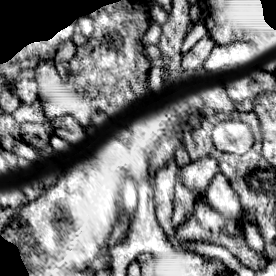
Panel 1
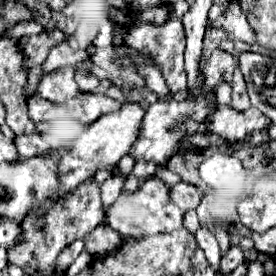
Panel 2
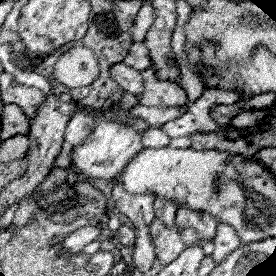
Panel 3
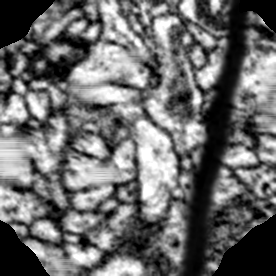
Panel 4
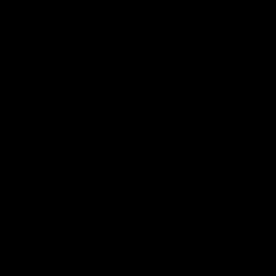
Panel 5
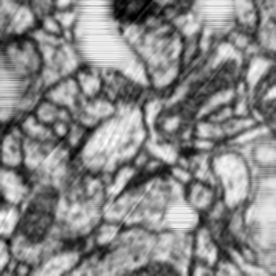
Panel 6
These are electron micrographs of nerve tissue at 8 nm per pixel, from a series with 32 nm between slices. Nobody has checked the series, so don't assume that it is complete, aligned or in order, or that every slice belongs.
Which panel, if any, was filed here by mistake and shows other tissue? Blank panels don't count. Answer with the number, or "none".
none

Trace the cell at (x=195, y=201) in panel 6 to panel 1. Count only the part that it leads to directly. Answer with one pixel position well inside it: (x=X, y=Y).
(x=201, y=174)

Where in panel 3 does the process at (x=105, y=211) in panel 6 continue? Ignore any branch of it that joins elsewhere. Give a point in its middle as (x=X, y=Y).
(x=158, y=92)

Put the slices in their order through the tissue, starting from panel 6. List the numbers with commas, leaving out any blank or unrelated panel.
6, 4, 2, 3, 1

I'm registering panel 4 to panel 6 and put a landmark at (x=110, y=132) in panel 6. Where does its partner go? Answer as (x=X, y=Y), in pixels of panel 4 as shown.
(x=148, y=162)

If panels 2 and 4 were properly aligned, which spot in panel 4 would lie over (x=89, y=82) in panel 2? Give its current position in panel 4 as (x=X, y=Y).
(x=93, y=143)

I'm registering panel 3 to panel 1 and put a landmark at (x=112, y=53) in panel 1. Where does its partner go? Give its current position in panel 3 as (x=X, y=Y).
(x=6, y=266)

